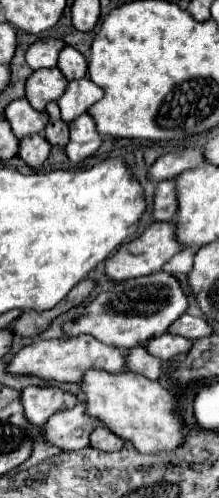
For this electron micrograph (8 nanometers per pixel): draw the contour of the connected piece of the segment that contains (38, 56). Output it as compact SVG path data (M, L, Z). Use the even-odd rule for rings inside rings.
M42 38L42 40L36 40L28 52L26 52L26 62L32 70L38 70L38 68L52 68L56 66L58 62L58 52L64 48L64 42L62 40L56 40L56 38Z

